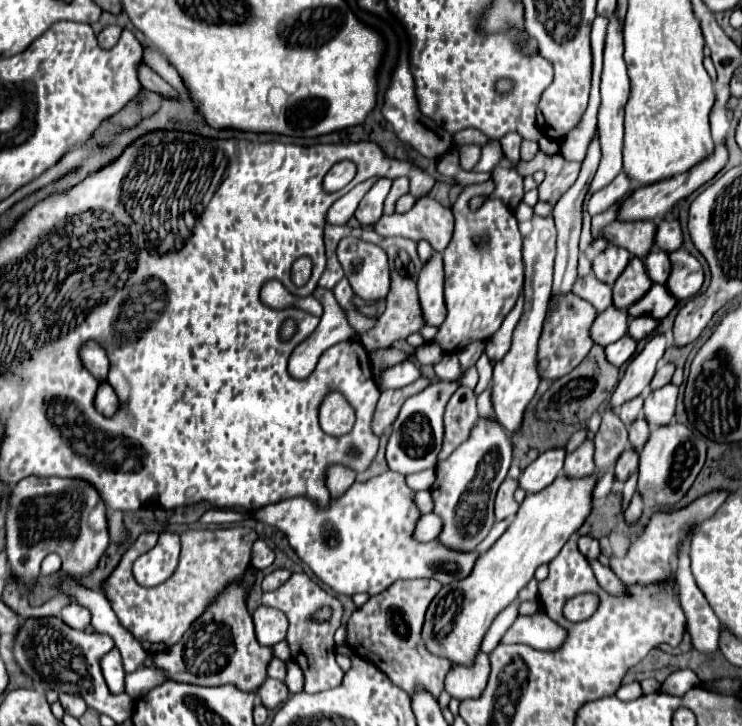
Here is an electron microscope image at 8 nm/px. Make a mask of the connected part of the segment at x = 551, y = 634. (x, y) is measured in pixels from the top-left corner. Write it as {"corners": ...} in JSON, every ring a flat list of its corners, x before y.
{"corners":[[547,614,517,616,509,632,503,636,503,644,525,642,543,652,555,652,561,648,561,642,567,640,565,628,555,624]]}

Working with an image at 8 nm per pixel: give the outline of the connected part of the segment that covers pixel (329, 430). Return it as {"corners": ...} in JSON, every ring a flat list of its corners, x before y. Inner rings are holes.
{"corners":[[331,392,319,408,319,424,323,432,329,436,341,436,353,428,353,422,353,408,341,394]]}

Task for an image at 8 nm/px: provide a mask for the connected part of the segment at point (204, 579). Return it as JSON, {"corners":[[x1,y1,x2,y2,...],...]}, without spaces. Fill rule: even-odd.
{"corners":[[219,528,219,530,187,530,181,534,181,558,175,574,155,586,145,588,137,584,131,574,131,566,137,556,149,551,158,540,154,531,141,534,125,552,119,566,111,574,105,586,105,596,111,602,119,622,141,642,147,652,165,650,189,630,189,624,209,608,209,604,225,590,225,587,240,580,250,566,251,544,257,534,251,528]]}

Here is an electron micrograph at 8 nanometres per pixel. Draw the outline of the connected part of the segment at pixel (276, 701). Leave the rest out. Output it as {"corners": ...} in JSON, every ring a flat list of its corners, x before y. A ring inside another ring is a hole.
{"corners":[[273,678,265,680,265,684,259,688,259,694,261,694,261,702,267,708,275,708,275,706,279,706,281,702,285,702,289,698,289,690,287,690,285,682,273,680]]}

